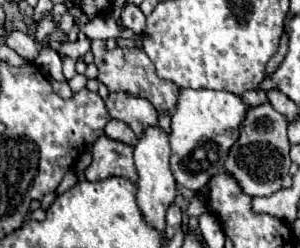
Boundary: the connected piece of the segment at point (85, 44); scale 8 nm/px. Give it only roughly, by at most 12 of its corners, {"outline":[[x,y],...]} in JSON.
{"outline":[[91,40],[52,42],[58,54],[77,60],[91,48]]}

